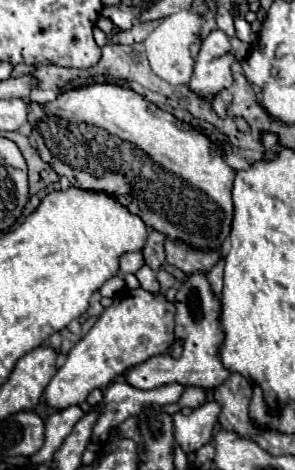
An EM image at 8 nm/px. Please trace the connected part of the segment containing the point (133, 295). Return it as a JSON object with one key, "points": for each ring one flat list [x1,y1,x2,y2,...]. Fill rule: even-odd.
{"points":[[122,288,114,302,104,308,96,324,86,332,86,336,68,352,64,366,56,372,44,390,44,396,52,408,68,408,74,404,84,404,92,388,106,388,116,378,124,376,134,366,170,352,172,358,182,354,182,342,174,336,174,316,176,306,168,302,164,292,148,292,144,288]]}

